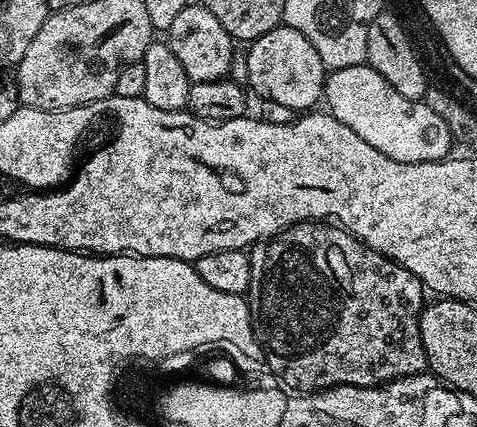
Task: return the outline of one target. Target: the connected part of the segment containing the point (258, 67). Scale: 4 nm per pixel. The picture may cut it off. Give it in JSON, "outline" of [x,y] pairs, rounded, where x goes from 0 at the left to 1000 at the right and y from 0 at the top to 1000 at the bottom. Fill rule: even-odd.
{"outline":[[[587,59],[564,68],[547,87],[524,94],[518,119],[518,185],[524,211],[543,220],[545,234],[581,237],[606,246],[623,265],[642,262],[681,222],[681,159],[665,115],[623,68]]]}

